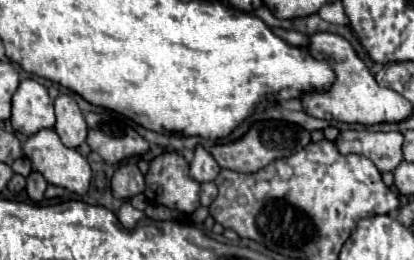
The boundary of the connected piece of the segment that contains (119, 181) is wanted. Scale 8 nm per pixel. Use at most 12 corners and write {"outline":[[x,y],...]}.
{"outline":[[136,164],[120,166],[112,176],[112,194],[130,200],[144,190]]}

